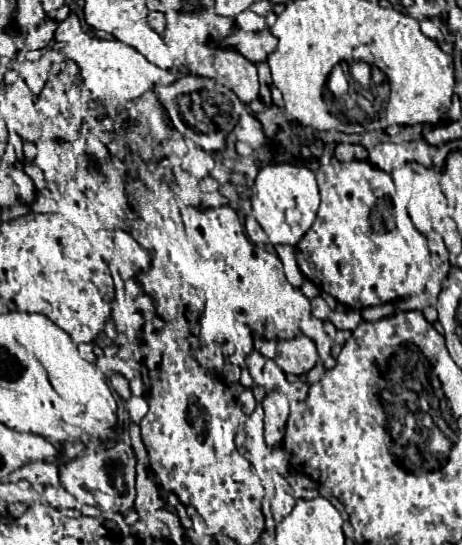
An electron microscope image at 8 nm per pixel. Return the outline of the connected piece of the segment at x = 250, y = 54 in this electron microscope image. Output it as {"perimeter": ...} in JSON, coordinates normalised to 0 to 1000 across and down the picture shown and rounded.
{"perimeter":[[[580,51],[558,59],[511,59],[502,70],[472,73],[476,84],[498,84],[537,114],[576,114],[580,103],[597,92],[597,70]]]}

